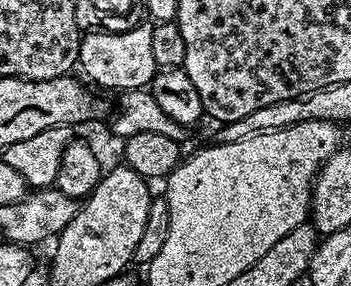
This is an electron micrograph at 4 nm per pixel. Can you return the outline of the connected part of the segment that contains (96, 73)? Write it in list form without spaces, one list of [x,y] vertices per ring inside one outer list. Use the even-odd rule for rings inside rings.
[[[147,23],[139,24],[136,28],[124,27],[121,32],[100,30],[86,33],[79,42],[78,71],[83,71],[82,75],[99,90],[147,88],[157,71],[152,53],[153,32],[152,25]]]

